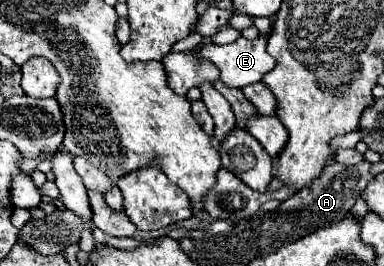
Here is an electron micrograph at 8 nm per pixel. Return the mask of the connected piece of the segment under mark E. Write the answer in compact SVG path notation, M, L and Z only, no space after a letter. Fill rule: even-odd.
M261 34L257 40L237 38L231 44L205 44L199 50L201 60L207 60L219 68L219 80L229 88L243 88L247 84L259 82L271 66L275 66L275 58L269 56L267 34Z

